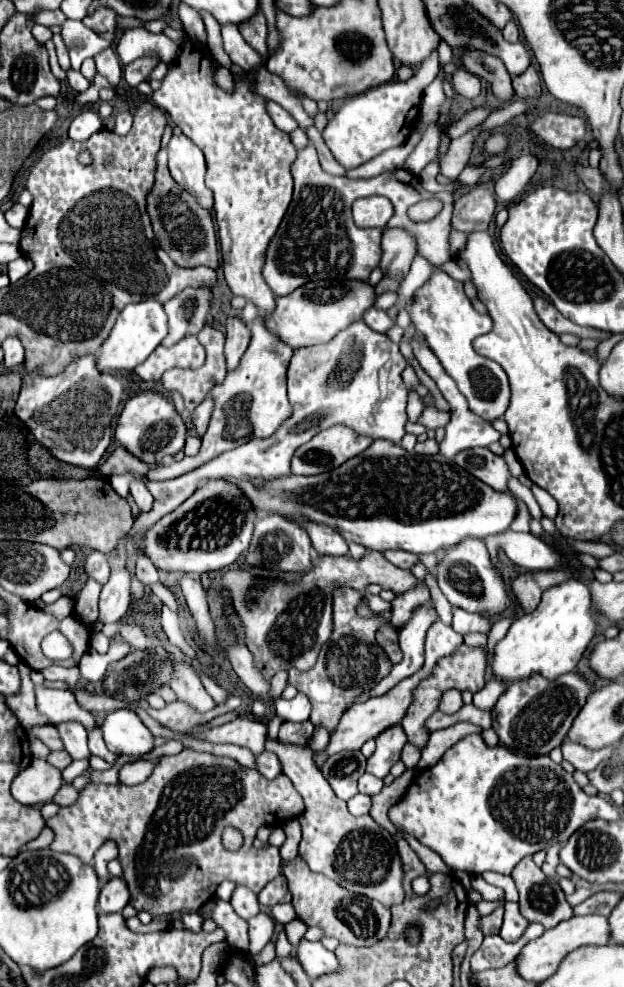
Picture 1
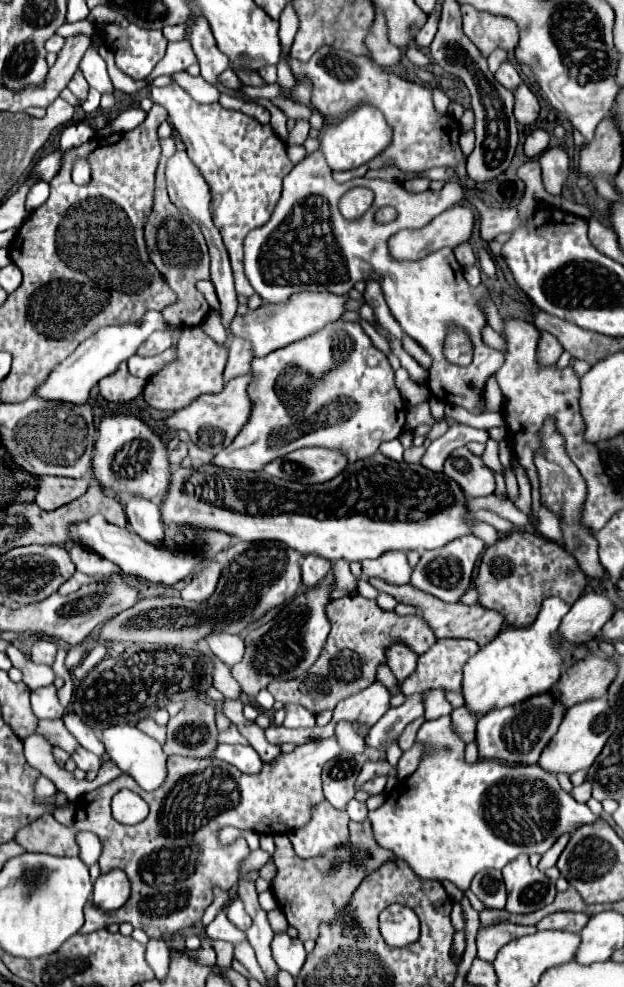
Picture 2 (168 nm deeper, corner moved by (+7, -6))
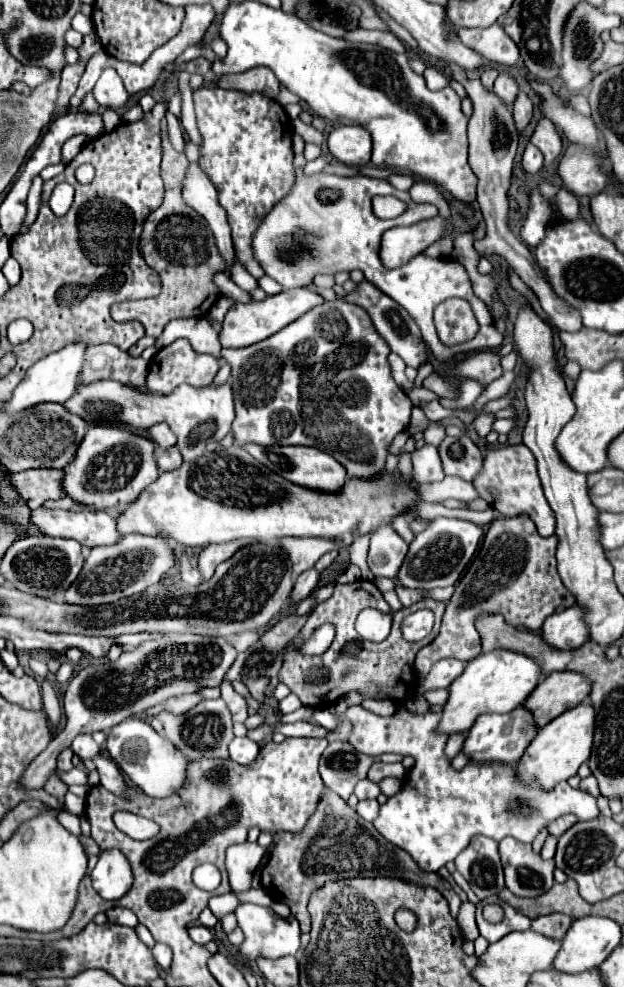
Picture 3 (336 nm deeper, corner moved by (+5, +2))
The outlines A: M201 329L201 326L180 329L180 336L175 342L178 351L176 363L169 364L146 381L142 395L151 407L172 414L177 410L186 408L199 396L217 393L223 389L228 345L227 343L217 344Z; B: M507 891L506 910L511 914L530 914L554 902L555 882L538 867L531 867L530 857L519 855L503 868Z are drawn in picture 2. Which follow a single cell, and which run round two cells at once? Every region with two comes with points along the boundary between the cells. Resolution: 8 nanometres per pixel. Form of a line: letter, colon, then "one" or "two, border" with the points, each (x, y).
A: one
B: one

